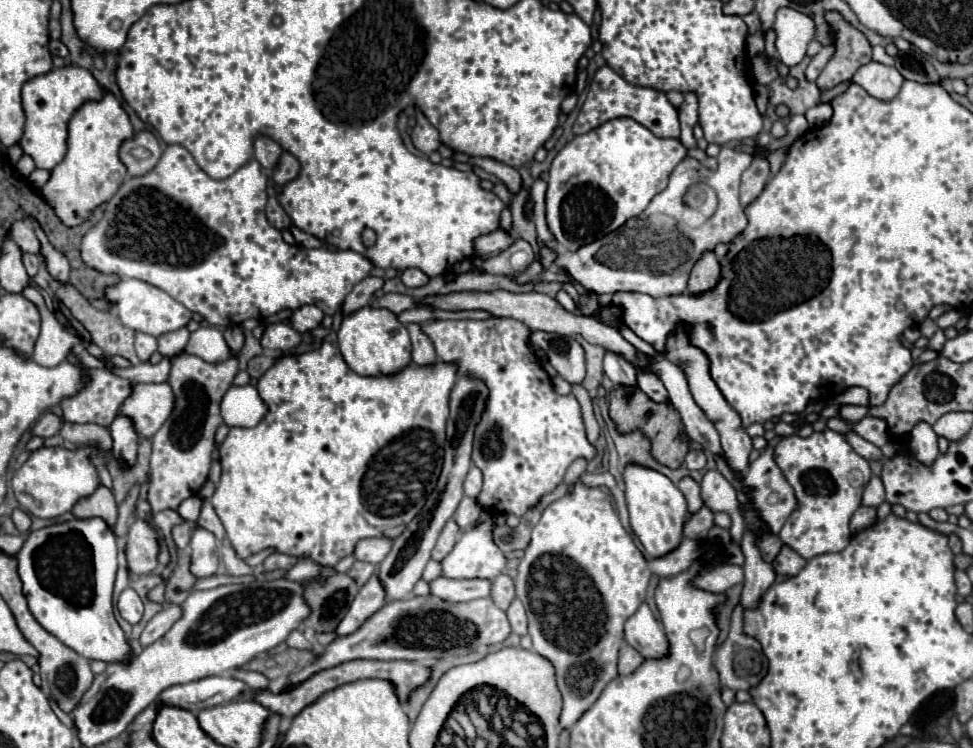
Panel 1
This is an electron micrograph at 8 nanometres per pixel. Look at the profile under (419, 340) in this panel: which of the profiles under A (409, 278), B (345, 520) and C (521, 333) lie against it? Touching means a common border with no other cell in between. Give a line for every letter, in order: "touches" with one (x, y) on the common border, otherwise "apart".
A: apart
B: touches (424, 365)
C: touches (430, 341)

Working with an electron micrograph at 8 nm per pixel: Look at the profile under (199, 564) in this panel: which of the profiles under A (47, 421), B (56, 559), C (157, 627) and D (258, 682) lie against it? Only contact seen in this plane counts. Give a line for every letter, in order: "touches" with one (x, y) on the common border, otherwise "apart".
A: apart
B: apart
C: apart
D: apart

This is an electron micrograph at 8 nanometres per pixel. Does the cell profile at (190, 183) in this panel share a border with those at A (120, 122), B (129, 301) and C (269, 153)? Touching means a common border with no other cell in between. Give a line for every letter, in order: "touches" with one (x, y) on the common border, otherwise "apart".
A: touches (116, 191)
B: touches (160, 289)
C: touches (261, 165)

